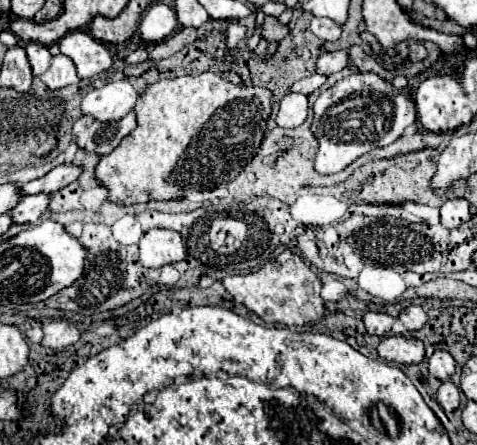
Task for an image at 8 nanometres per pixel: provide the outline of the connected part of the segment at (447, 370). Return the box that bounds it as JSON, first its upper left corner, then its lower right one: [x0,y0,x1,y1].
[428,350,454,380]

